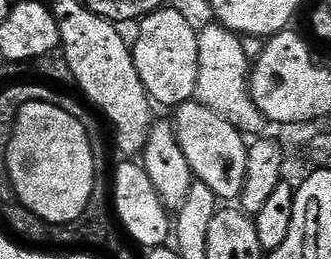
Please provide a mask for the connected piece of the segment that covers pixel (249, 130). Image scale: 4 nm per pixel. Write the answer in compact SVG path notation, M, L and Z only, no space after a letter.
M217 22L211 23L199 32L198 55L198 79L195 98L201 105L209 107L226 117L227 121L246 137L258 137L268 122L262 112L258 110L255 101L251 99L249 70L250 58L244 47L245 42L241 36Z

